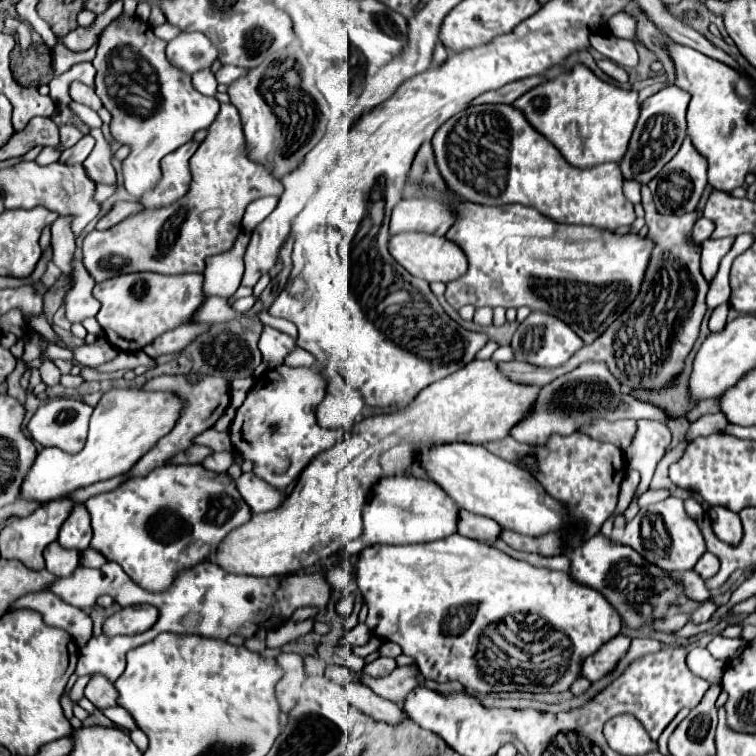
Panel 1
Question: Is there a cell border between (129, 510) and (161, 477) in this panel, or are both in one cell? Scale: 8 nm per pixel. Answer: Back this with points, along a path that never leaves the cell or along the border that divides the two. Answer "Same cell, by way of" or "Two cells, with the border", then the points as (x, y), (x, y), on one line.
Same cell, by way of (147, 508)

